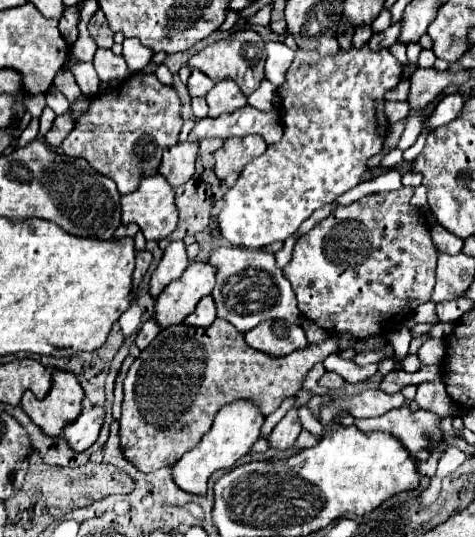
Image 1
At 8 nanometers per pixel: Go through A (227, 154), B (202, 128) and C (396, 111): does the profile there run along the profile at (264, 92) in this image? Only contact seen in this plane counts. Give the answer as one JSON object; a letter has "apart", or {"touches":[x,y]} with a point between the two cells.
{"A":"apart","B":{"touches":[261,110]},"C":"apart"}

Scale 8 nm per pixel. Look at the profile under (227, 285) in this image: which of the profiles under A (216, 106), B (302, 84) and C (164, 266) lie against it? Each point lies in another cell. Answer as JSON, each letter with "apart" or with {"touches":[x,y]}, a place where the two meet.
{"A":"apart","B":{"touches":[246,247]},"C":"apart"}

